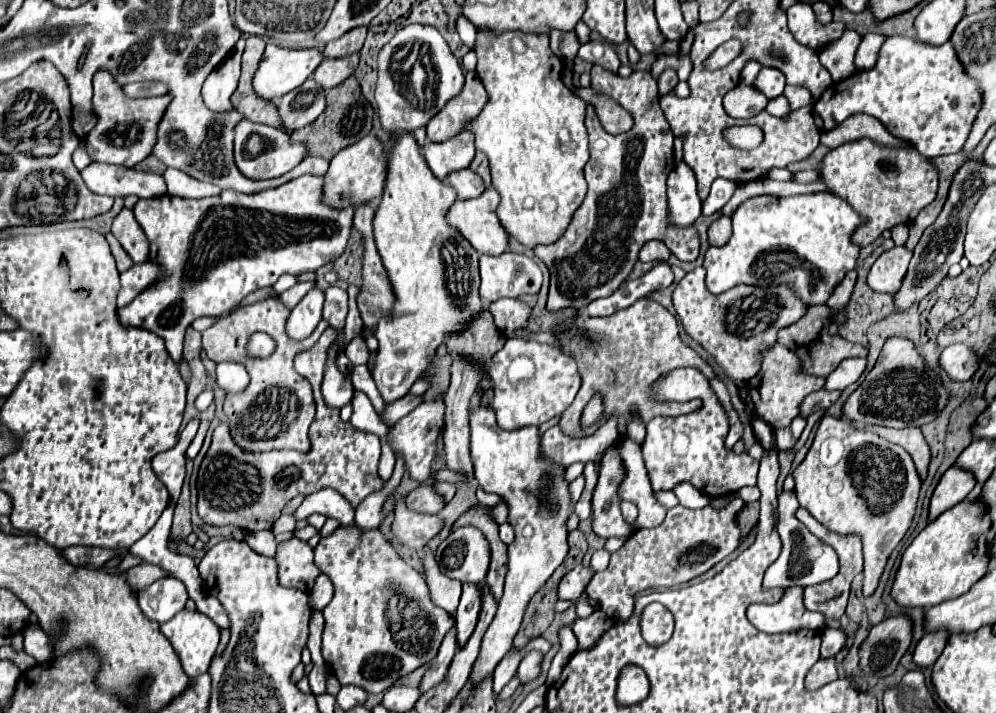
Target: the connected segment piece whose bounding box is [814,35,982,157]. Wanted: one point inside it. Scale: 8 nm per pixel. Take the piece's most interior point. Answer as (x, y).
(921, 92)

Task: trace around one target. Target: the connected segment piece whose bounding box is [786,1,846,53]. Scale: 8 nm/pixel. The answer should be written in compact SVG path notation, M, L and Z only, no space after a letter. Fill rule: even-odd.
M798 1L786 13L788 13L788 27L796 37L796 41L800 45L806 45L814 53L820 53L826 45L840 39L846 29L842 21L830 21L822 25L814 15L812 5L808 3Z

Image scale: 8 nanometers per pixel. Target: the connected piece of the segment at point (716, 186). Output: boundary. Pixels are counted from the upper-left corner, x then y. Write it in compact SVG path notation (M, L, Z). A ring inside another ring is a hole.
M716 179L712 183L710 195L702 201L702 215L712 215L712 213L720 211L732 197L734 189L736 189L736 183L728 183L726 179Z

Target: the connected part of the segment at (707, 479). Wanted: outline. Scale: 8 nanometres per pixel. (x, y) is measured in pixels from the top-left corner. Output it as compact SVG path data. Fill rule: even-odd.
M720 401L716 405L702 405L700 411L682 417L654 417L646 425L646 439L642 443L644 465L654 491L672 491L678 483L692 483L708 497L734 493L746 485L756 485L758 461L748 453L734 453L724 447L728 435L728 415Z

